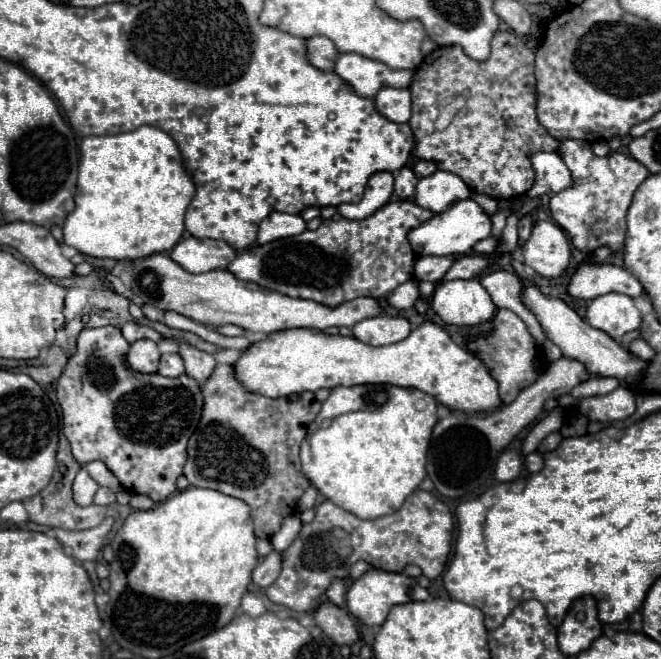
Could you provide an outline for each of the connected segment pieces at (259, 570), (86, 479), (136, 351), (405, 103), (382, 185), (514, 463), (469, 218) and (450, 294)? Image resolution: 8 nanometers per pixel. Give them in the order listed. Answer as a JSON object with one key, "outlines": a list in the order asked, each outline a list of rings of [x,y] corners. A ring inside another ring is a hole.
{"outlines":[[[[271,551],[253,571],[253,583],[261,589],[269,587],[281,573],[281,553]]],[[[81,469],[79,475],[75,477],[75,483],[73,483],[73,499],[75,499],[75,503],[79,503],[81,507],[91,505],[93,495],[95,495],[97,489],[99,489],[99,485],[87,475],[85,469]]],[[[139,339],[135,343],[131,343],[129,353],[127,353],[127,363],[131,369],[139,371],[139,373],[155,373],[159,367],[159,349],[155,341],[149,339]]],[[[383,87],[375,95],[377,111],[395,123],[407,123],[411,117],[411,93],[409,89]]],[[[379,171],[373,173],[367,187],[365,195],[359,203],[343,203],[337,207],[337,211],[345,219],[365,219],[367,215],[373,215],[379,207],[383,207],[393,193],[393,175],[389,171]]],[[[503,451],[495,467],[495,479],[497,481],[515,479],[521,473],[521,465],[523,465],[523,459],[517,451]]],[[[463,199],[459,203],[453,203],[451,209],[437,213],[433,219],[425,221],[421,227],[413,229],[409,233],[409,241],[411,247],[415,251],[415,255],[451,255],[451,253],[459,253],[459,255],[467,255],[471,253],[473,245],[481,239],[487,239],[491,235],[491,215],[485,213],[485,209],[473,201],[473,199]]],[[[477,279],[441,283],[433,293],[431,307],[445,323],[459,327],[479,325],[495,315],[491,295]]]]}

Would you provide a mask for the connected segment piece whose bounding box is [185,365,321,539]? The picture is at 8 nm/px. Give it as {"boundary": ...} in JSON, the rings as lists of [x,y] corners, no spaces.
{"boundary":[[[217,365],[203,387],[203,397],[203,417],[189,439],[185,477],[193,487],[215,489],[245,501],[251,507],[255,535],[271,539],[279,531],[283,515],[295,513],[299,497],[311,485],[301,473],[299,445],[321,403],[309,391],[279,399],[249,393],[235,379],[231,365]]]}

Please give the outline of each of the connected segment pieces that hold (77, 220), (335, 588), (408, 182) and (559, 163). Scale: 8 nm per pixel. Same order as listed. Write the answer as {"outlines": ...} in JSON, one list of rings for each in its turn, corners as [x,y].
{"outlines":[[[[143,125],[129,133],[85,137],[81,141],[81,165],[75,193],[75,211],[63,225],[63,241],[89,257],[109,259],[143,259],[153,253],[165,253],[181,239],[185,211],[195,195],[195,183],[183,165],[177,143],[161,129]]],[[[341,579],[331,581],[331,587],[327,589],[327,599],[339,607],[345,605],[345,583]]],[[[401,167],[397,173],[395,173],[395,193],[401,197],[401,199],[409,199],[413,197],[415,193],[415,187],[417,187],[417,177],[415,173],[409,169],[409,167]]],[[[535,153],[531,157],[533,169],[537,173],[535,185],[527,191],[527,197],[539,197],[543,193],[559,193],[567,187],[571,187],[573,177],[567,165],[563,163],[561,155],[557,153]]]]}

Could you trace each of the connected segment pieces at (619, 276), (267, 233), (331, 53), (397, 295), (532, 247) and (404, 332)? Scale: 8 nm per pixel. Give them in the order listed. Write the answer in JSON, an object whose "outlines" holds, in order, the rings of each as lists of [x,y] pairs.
{"outlines":[[[[589,255],[577,265],[567,283],[567,293],[573,299],[595,299],[611,291],[629,297],[645,293],[641,283],[627,269],[609,263],[595,263]]],[[[271,213],[267,219],[259,225],[259,237],[257,243],[271,243],[277,239],[285,239],[291,235],[299,235],[305,229],[305,221],[301,215],[289,215],[289,213]]],[[[317,35],[307,39],[307,55],[313,67],[321,71],[331,71],[335,67],[335,59],[339,57],[339,51],[329,37]]],[[[409,279],[407,283],[399,285],[387,301],[395,309],[409,309],[417,301],[417,297],[419,297],[419,283],[415,279]]],[[[537,221],[521,251],[523,263],[547,279],[559,277],[567,269],[571,257],[567,235],[553,221]]],[[[377,315],[371,319],[363,319],[353,327],[353,335],[367,345],[391,345],[405,339],[411,333],[409,321],[403,317]]]]}

